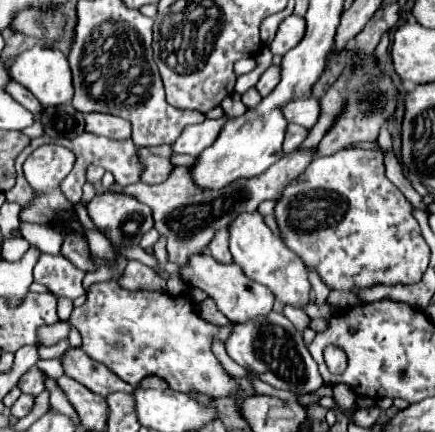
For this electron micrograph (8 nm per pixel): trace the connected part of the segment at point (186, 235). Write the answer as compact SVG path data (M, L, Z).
M314 149L310 153L302 153L302 157L294 157L294 151L292 151L292 153L284 155L278 163L274 163L266 173L262 173L258 177L234 181L234 185L228 185L228 189L220 189L220 191L202 191L202 189L194 187L186 167L174 167L164 183L146 185L140 181L140 183L122 187L120 191L124 195L138 199L140 203L144 203L152 209L152 217L154 217L158 233L162 233L168 239L168 245L166 245L168 261L182 265L182 261L186 261L186 257L190 257L190 253L204 251L206 245L210 243L210 237L214 237L214 233L218 229L228 227L230 221L234 221L234 217L238 213L256 211L256 207L264 199L278 201L282 197L282 191L286 189L286 185L290 185L294 179L298 179L304 173L304 169L308 167L308 163L312 159L312 153L314 153Z

